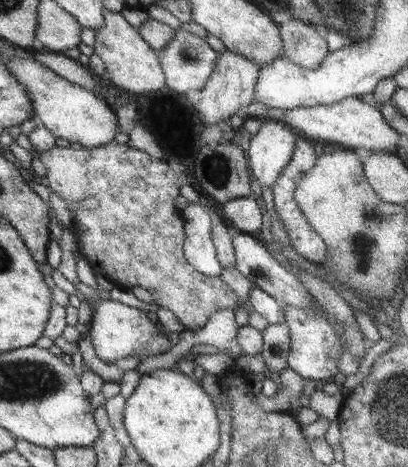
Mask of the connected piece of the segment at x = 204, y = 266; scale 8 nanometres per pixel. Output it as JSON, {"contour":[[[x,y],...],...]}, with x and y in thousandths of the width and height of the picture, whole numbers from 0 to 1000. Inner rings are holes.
{"contour":[[[485,433],[446,450],[456,501],[449,542],[456,557],[485,582],[529,595],[542,591],[544,570],[532,550],[532,535],[520,514],[520,488],[527,478],[515,452]]]}

